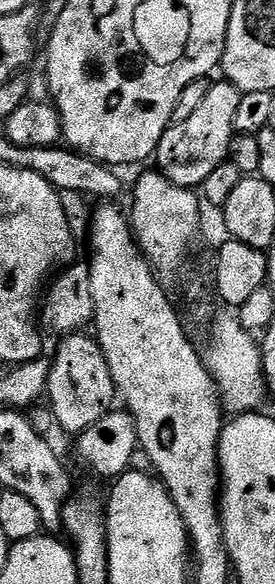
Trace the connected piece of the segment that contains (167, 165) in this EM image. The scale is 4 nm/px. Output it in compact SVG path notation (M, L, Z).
M227 80L219 81L212 82L210 92L206 92L206 100L202 100L201 106L192 115L169 126L158 144L154 155L155 169L174 184L189 188L203 187L206 176L210 176L210 172L214 172L214 168L227 159L241 92Z

